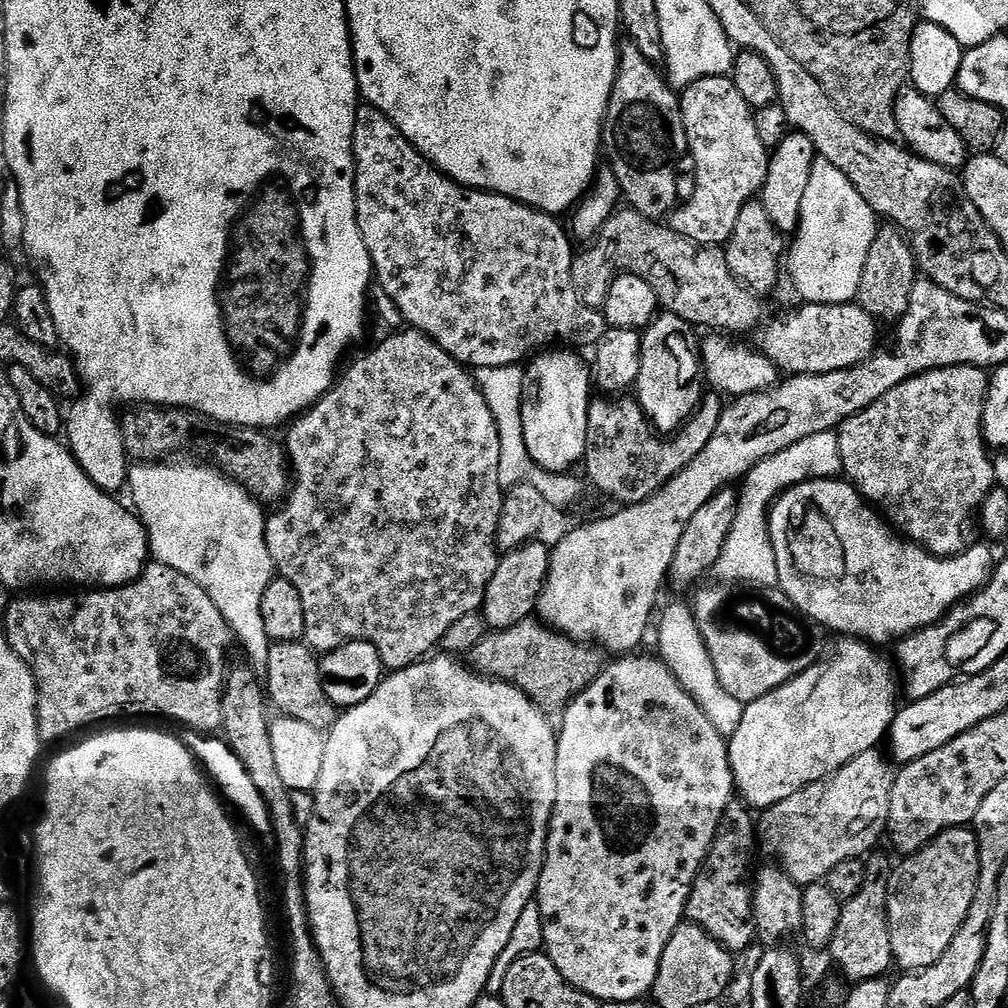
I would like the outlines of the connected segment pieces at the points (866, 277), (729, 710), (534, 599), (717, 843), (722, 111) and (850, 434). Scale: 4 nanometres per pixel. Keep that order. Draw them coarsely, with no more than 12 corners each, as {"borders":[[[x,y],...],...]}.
{"borders":[[[881,227],[866,254],[858,303],[877,321],[909,310],[911,243]],[[691,611],[662,612],[659,659],[730,738],[744,705],[722,690]],[[549,545],[501,555],[486,586],[489,629],[518,626],[536,612]],[[747,804],[722,814],[685,917],[737,954],[757,939]],[[731,75],[683,89],[700,189],[670,227],[724,246],[770,152]],[[989,373],[911,376],[843,420],[840,467],[935,556],[997,487]]]}

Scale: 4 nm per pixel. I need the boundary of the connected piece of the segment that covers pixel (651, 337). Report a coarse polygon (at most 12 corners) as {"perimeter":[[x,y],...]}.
{"perimeter":[[661,310],[640,332],[634,398],[675,434],[706,395],[693,325]]}

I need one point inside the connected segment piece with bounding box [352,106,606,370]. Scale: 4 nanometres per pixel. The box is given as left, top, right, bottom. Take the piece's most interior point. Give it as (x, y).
(489, 279)

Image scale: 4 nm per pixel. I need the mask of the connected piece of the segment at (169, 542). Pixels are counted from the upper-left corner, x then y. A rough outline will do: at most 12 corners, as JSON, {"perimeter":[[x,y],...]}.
{"perimeter":[[140,462],[151,555],[198,582],[260,674],[261,501],[219,468]]}

